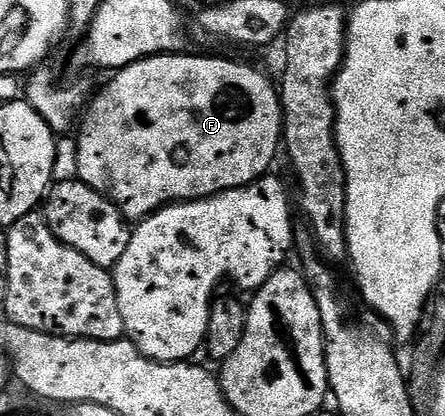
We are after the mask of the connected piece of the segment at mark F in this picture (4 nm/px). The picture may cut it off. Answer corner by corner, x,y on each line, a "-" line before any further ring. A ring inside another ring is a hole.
187,54
151,55
148,59
142,59
114,72
110,76
111,80
96,95
94,92
78,124
79,144
75,147
75,163
79,166
79,172
77,172
79,182
101,193
110,203
116,203
123,218
128,221
147,219
160,207
173,203
189,203
192,199
208,199
211,195
220,195
223,191
248,187
249,184
262,179
272,170
271,162
275,159
275,150
280,150
283,134
283,104
279,101
276,84
271,84
270,77
262,75
257,68
250,67
247,63
234,63
231,59
210,59
207,55

